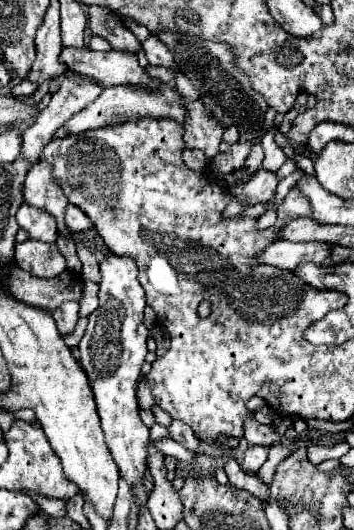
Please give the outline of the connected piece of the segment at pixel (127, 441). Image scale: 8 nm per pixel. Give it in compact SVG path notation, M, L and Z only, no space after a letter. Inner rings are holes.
M110 255L100 263L100 305L88 317L88 329L78 345L80 349L80 365L90 379L94 399L98 405L98 415L102 421L102 429L106 433L106 445L118 463L120 475L126 477L128 483L134 485L136 503L146 503L148 495L142 487L142 479L146 473L146 443L148 443L148 427L140 419L138 401L136 401L136 383L142 375L142 365L146 359L146 339L148 329L142 323L146 297L144 289L138 283L138 269L132 257Z

